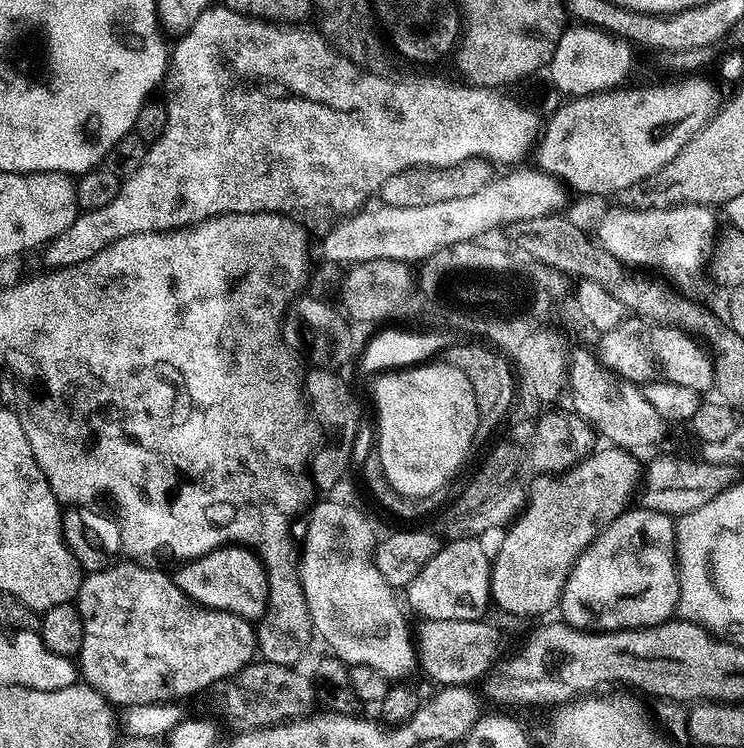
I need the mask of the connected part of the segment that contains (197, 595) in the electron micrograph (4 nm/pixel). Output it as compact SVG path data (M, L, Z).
M215 548L213 552L207 552L196 560L181 563L176 570L174 579L178 590L190 597L193 604L219 612L229 612L249 622L259 621L267 613L268 575L263 562L249 548Z

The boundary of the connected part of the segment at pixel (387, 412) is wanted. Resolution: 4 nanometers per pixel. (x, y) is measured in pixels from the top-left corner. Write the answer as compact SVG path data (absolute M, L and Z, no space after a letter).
M428 362L407 370L389 371L376 380L376 424L380 427L380 465L394 490L403 496L432 496L452 479L452 467L464 452L466 434L474 423L470 410L467 383L462 382L462 370L443 362Z

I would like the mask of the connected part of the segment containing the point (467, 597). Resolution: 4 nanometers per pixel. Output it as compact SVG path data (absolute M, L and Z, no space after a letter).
M479 539L448 540L430 558L430 562L419 565L418 571L408 583L406 595L408 595L407 607L417 612L417 617L425 620L484 620L484 611L490 608L490 593L492 590L492 565L490 556L484 553L484 548Z

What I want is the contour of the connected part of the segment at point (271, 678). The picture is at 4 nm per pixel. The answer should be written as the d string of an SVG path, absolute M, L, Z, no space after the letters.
M260 658L238 670L232 676L213 684L206 699L216 716L221 716L230 727L240 732L252 728L266 728L289 720L307 716L314 708L314 684L295 667L286 664L271 664Z

